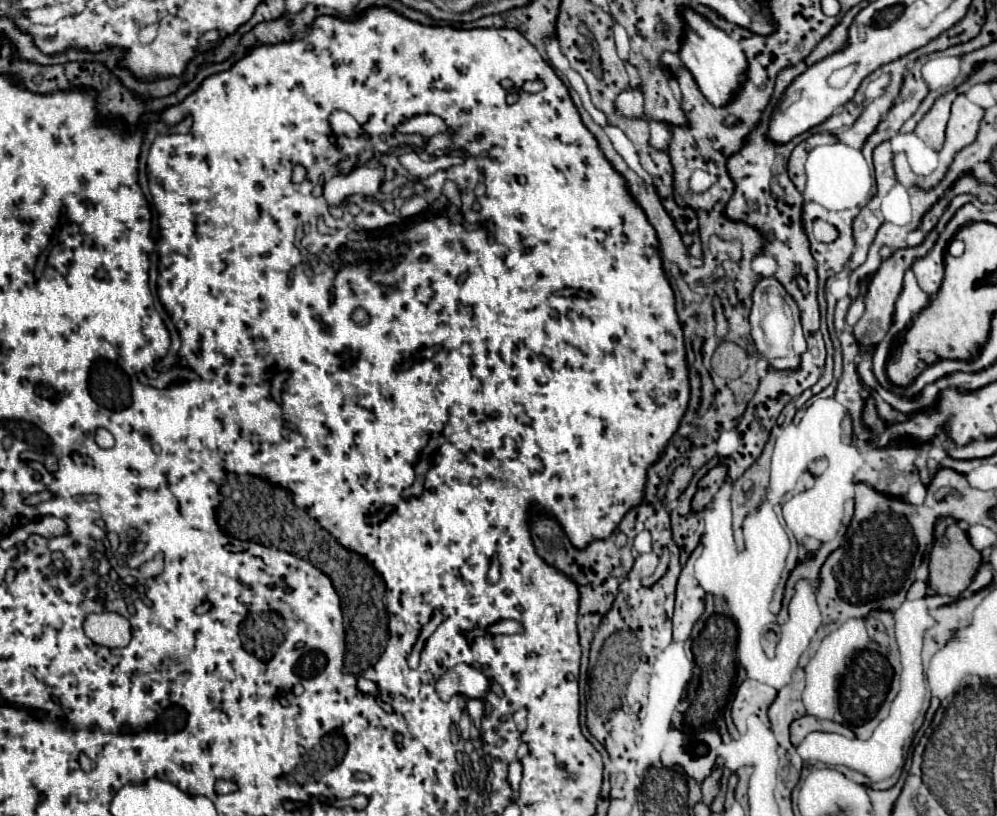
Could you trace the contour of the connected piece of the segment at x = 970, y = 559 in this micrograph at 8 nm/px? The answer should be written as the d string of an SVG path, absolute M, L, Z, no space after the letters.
M953 524L947 528L945 538L933 544L931 562L929 562L929 586L939 596L959 598L961 592L971 584L979 566L981 566L981 554L971 546L967 534L957 524Z

